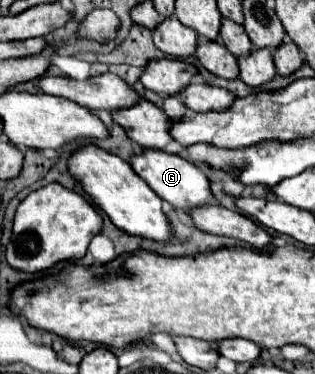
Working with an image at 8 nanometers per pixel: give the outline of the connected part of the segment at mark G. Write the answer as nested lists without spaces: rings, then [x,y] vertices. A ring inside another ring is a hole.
[[[145,149],[141,155],[135,155],[131,161],[133,171],[167,203],[171,203],[175,209],[191,211],[195,207],[203,207],[213,203],[213,193],[211,193],[211,183],[201,167],[195,167],[193,163],[187,163],[179,155],[169,155],[165,151],[157,149]]]

